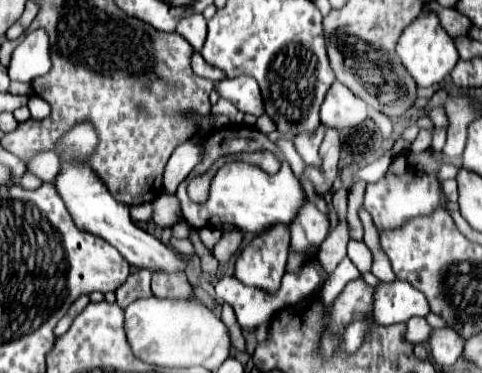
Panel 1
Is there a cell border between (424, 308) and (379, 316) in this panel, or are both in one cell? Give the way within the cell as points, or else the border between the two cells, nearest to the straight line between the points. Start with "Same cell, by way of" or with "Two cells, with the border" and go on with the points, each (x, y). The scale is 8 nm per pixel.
Same cell, by way of (402, 309)

